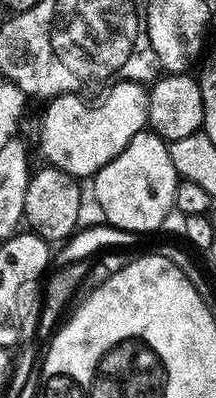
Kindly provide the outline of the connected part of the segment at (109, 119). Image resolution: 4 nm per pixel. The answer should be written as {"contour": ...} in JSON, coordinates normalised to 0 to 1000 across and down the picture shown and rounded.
{"contour":[[[620,201],[523,209],[481,251],[403,261],[370,236],[245,241],[185,312],[185,372],[227,415],[356,447],[440,445],[685,312],[685,221]]]}

